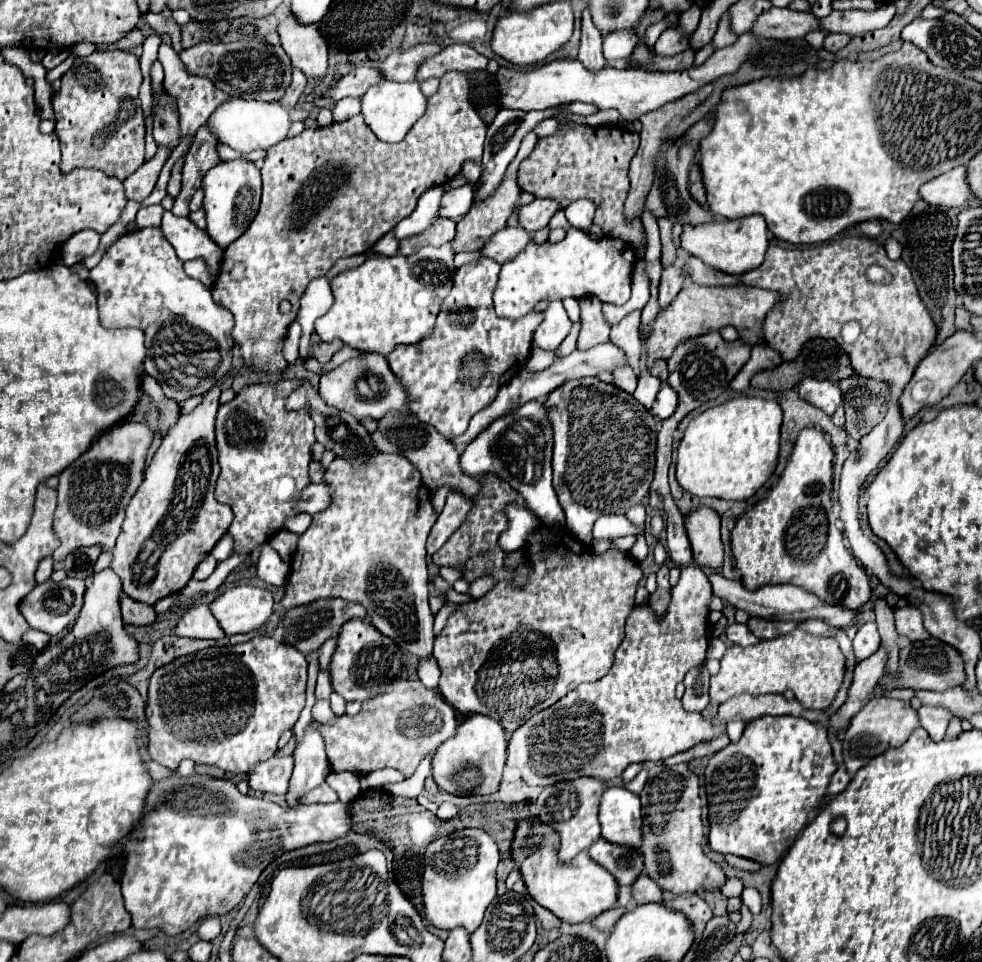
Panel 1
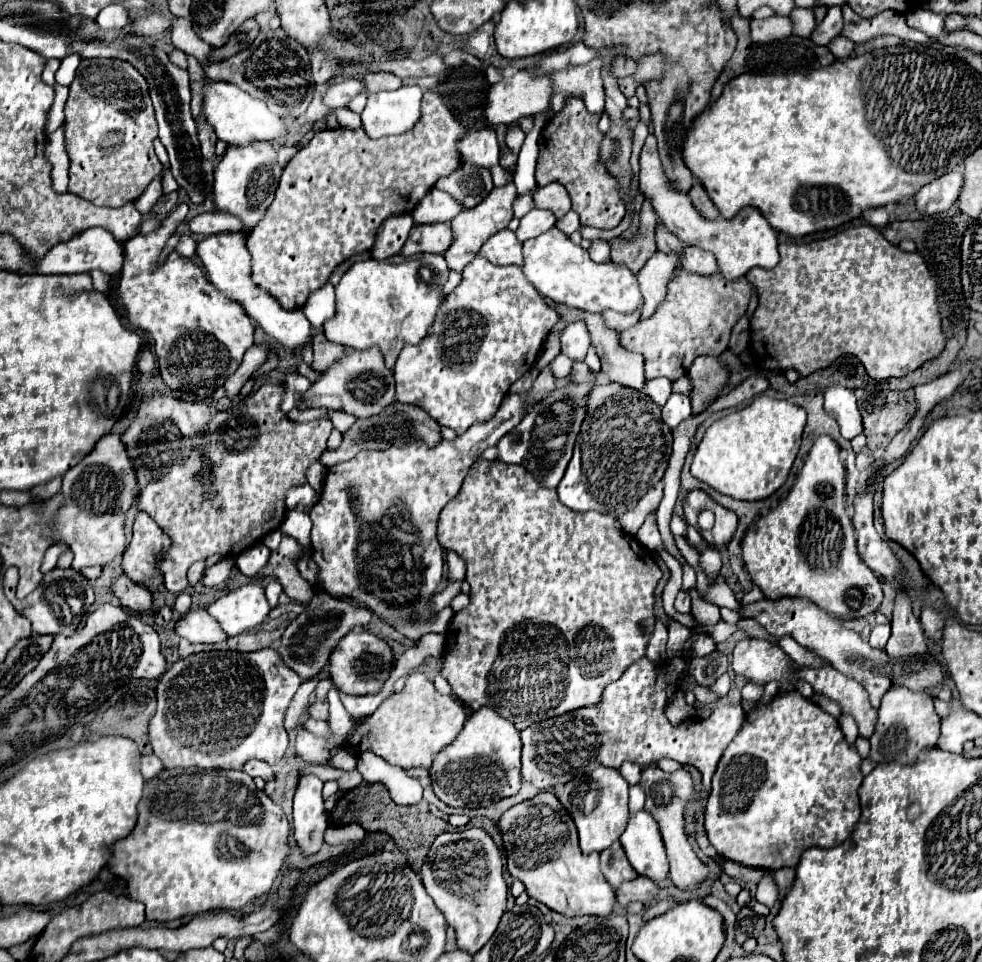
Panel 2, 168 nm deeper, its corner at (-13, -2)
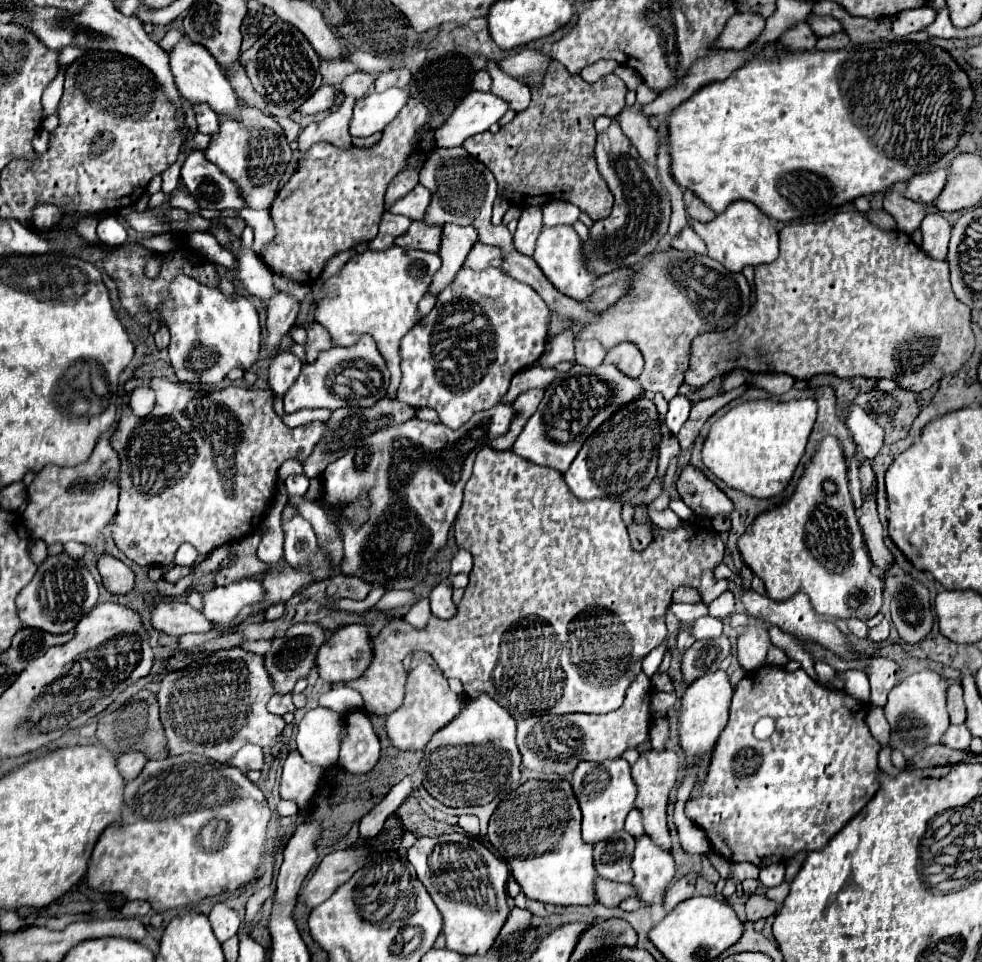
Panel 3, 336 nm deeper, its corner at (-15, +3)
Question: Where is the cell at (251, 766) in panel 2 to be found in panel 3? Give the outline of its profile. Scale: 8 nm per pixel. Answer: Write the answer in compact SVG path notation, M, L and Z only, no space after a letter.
M246 745L230 759L230 765L238 767L244 773L248 773L252 769L262 769L264 767L264 753L256 745Z

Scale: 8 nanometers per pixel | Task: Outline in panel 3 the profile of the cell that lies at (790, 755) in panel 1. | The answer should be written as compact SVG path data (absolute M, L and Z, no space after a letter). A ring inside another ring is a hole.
M764 665L752 673L748 673L750 677L744 677L736 689L734 689L734 697L732 697L732 705L730 705L730 719L726 729L722 731L722 735L716 741L714 753L712 753L712 763L708 769L708 777L704 783L702 793L694 795L688 803L686 803L686 815L706 831L706 837L712 845L712 849L722 855L724 859L738 863L738 861L750 861L754 865L772 865L772 863L782 863L790 857L794 857L800 851L820 851L824 849L824 845L828 845L828 841L874 797L874 793L878 791L878 749L880 745L876 743L876 739L872 739L868 725L864 721L868 705L860 703L856 699L852 699L850 695L846 695L844 691L832 691L822 687L820 683L816 683L814 679L810 679L806 675L804 669L798 669L794 673L786 673L782 667L774 667L774 665ZM760 717L772 717L776 721L776 731L760 741L752 735L752 727Z

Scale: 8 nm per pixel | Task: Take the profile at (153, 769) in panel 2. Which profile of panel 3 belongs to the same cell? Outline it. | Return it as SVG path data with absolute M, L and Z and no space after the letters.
M124 753L118 757L118 767L124 775L126 781L132 781L136 779L136 775L140 775L140 769L144 769L144 765L148 763L148 757L146 755L140 755L140 753Z

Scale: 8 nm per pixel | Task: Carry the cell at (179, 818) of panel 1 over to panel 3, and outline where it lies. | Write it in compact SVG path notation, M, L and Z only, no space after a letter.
M184 753L178 757L166 757L162 761L150 761L144 771L126 785L124 791L124 811L122 811L122 825L110 825L98 839L94 847L94 863L90 859L86 881L90 887L98 891L112 891L112 893L124 893L126 899L144 899L152 905L154 911L166 911L174 907L184 907L196 901L202 901L206 897L218 897L222 893L234 893L250 885L260 877L264 859L268 857L266 841L268 841L268 825L272 821L272 811L268 809L268 801L260 787L252 783L240 769L230 769L230 765L222 765L218 761L210 761L206 757L200 757L196 753Z

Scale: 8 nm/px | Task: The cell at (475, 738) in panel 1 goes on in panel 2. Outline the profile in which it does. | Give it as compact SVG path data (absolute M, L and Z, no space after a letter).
M478 708L468 716L462 732L434 756L430 768L434 794L452 808L484 808L516 794L520 790L520 748L520 734L512 722L498 716L492 708Z

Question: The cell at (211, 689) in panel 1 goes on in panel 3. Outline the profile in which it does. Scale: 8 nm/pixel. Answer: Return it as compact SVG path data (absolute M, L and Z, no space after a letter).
M230 647L214 651L202 659L192 661L188 667L168 673L158 691L160 703L160 721L164 725L164 735L168 741L168 755L176 757L182 753L198 753L208 759L228 763L228 759L244 745L252 743L258 747L272 747L284 731L284 723L280 715L274 715L266 709L270 697L276 691L272 689L272 677L264 671L262 655L244 651L242 647Z

